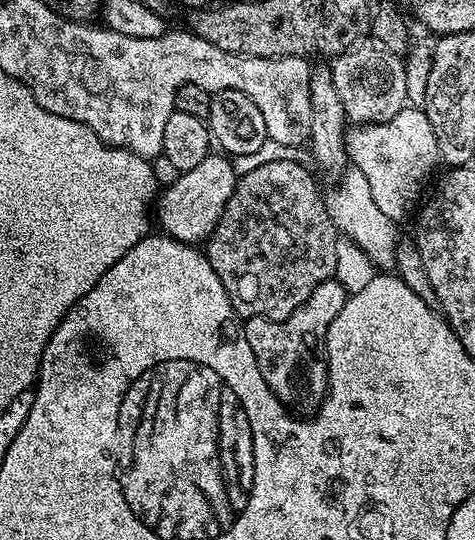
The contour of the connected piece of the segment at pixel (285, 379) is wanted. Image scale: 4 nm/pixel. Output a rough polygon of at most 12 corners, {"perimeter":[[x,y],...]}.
{"perimeter":[[331,280],[283,322],[244,337],[283,406],[313,415],[327,396],[326,333],[348,290]]}

